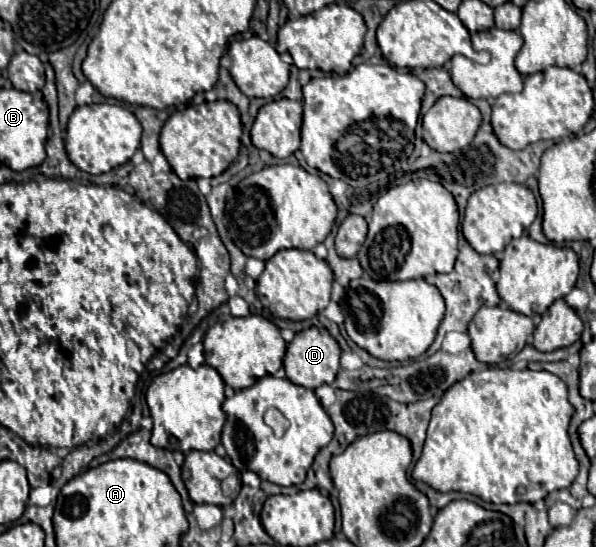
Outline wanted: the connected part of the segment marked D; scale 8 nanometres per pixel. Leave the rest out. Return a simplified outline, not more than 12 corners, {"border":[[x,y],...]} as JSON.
{"border":[[310,326],[286,348],[286,378],[304,388],[332,384],[340,346]]}

